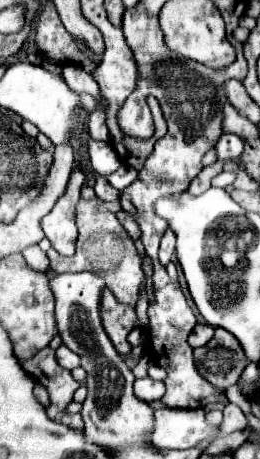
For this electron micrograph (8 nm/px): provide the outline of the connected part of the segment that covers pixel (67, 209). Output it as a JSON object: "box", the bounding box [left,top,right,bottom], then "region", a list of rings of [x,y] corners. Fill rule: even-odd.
{"box":[41,168,85,256],"region":[[[75,168],[67,184],[67,192],[57,200],[55,208],[41,220],[45,238],[49,238],[49,242],[61,256],[75,254],[75,240],[77,240],[75,204],[79,200],[83,182],[85,182],[85,172],[81,168]]]}

